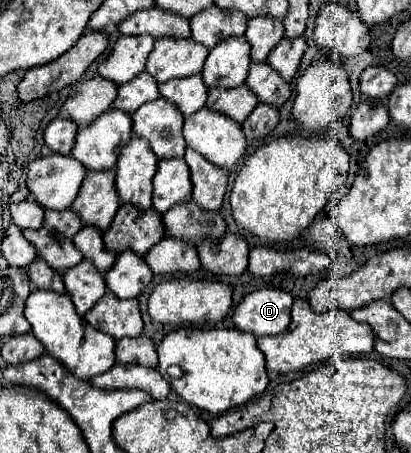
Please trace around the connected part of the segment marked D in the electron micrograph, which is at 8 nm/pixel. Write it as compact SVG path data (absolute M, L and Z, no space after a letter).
M261 288L247 294L233 312L233 322L239 330L259 336L283 332L291 322L293 296L277 288Z

